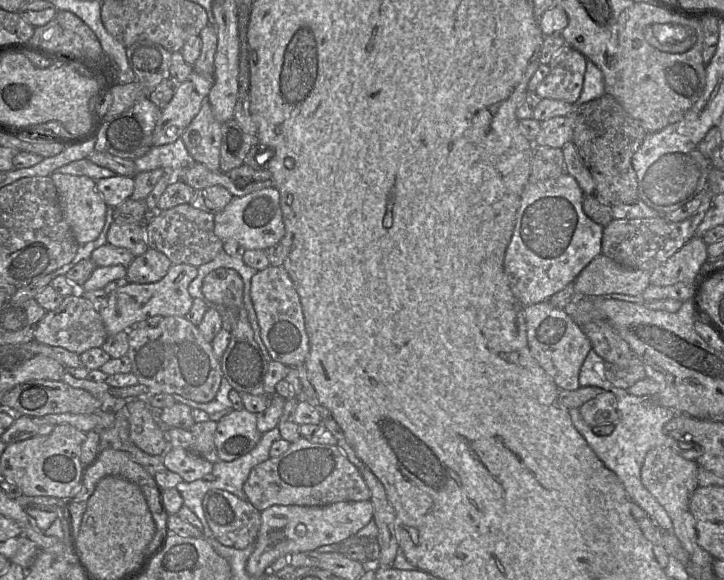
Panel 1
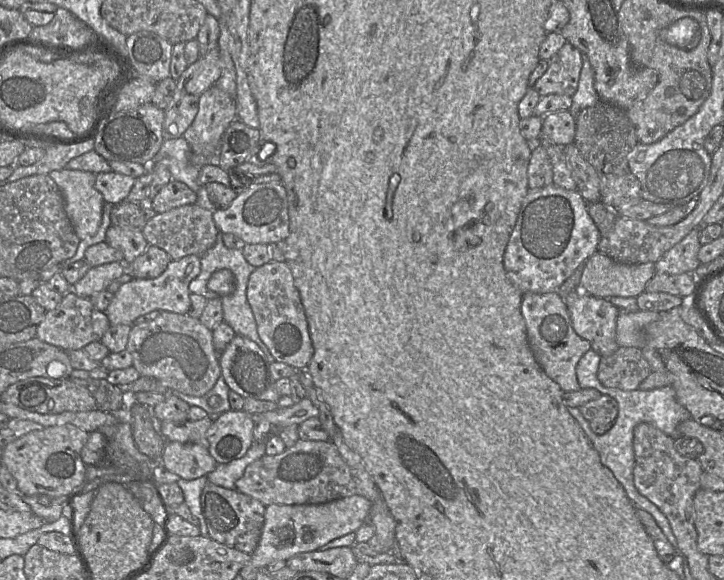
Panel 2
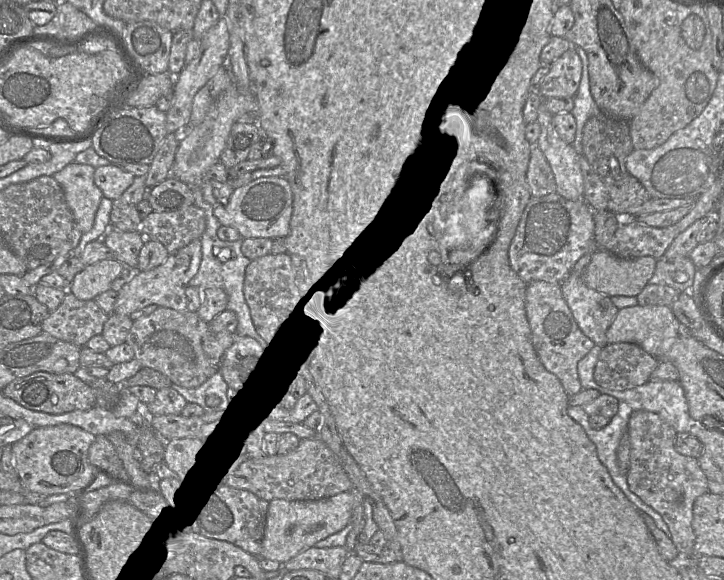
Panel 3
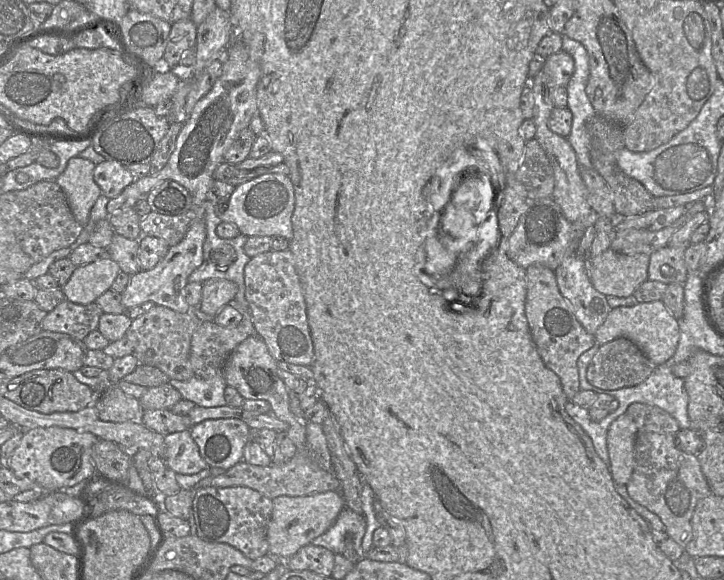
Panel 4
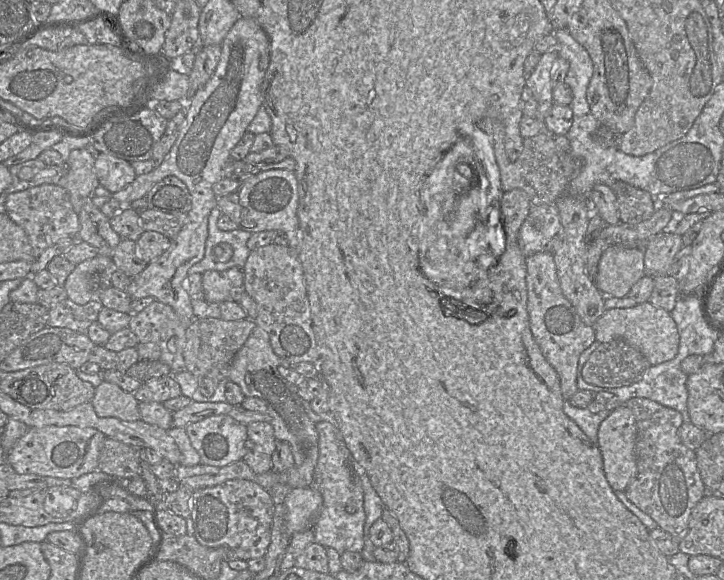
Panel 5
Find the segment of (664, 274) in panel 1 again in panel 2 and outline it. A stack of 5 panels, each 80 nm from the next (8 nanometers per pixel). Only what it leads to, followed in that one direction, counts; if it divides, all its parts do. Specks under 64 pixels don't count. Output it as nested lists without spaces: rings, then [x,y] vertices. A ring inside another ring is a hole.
[[[705,226],[695,227],[679,243],[668,250],[656,263],[655,271],[671,275],[694,272],[700,265],[698,252],[700,233]]]

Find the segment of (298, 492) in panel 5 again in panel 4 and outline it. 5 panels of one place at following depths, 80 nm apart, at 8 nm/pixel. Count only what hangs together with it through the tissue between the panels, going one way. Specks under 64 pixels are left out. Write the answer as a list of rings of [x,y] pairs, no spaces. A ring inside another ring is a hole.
[[[327,491],[308,496],[278,496],[272,500],[273,510],[267,528],[268,554],[277,560],[288,560],[302,547],[323,534],[345,507],[340,491]]]

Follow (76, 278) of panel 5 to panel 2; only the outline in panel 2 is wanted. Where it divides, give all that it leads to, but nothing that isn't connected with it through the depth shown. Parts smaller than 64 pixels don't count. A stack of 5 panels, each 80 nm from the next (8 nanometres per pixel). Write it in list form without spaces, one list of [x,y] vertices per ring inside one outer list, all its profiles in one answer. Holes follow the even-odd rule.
[[[111,262],[91,267],[87,273],[71,286],[77,296],[89,298],[102,290],[107,290],[109,284],[127,271],[124,262]]]

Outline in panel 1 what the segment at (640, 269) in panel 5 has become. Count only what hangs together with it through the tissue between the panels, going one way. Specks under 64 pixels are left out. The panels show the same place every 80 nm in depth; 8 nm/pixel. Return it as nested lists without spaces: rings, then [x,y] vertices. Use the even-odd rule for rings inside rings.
[[[600,254],[576,277],[576,297],[602,297],[607,294],[641,295],[650,285],[651,271],[629,269]]]

